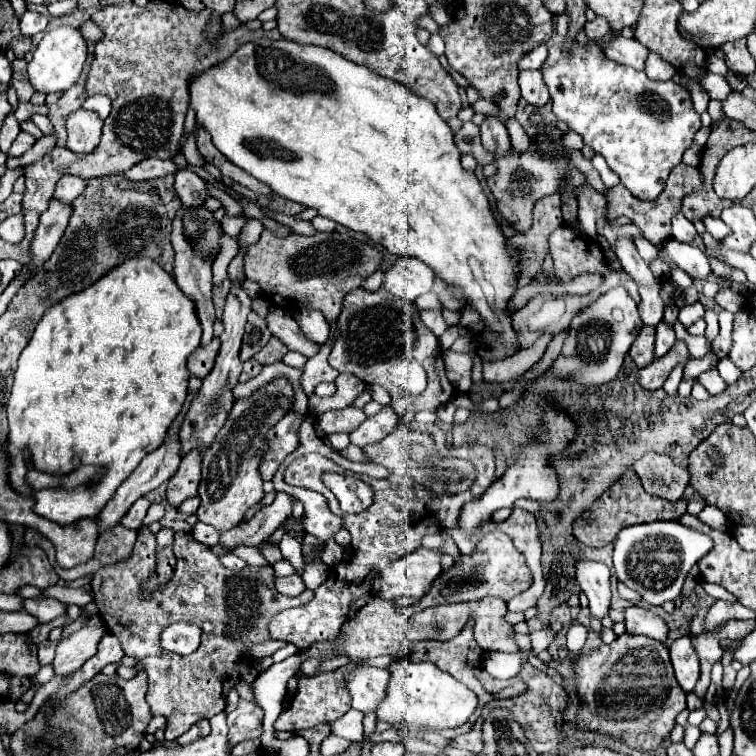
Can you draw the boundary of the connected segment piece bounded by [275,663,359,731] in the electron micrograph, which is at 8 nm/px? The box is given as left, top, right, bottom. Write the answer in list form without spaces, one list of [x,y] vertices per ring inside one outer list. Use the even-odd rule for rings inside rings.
[[[349,663],[349,665],[343,665],[341,669],[335,669],[331,673],[321,673],[315,677],[301,675],[297,693],[293,695],[289,709],[277,717],[275,729],[277,731],[301,731],[301,729],[313,727],[315,723],[329,723],[329,721],[343,717],[351,709],[351,695],[347,689],[347,679],[355,667],[359,667],[359,665]]]

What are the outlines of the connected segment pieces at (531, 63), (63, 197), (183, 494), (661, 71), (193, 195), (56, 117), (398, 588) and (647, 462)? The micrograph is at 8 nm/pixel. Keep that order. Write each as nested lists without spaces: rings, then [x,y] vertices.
[[[537,45],[535,49],[531,49],[519,61],[519,71],[523,71],[523,69],[541,69],[543,63],[545,63],[545,55],[547,55],[547,45]]]
[[[65,175],[57,187],[55,187],[55,199],[65,203],[65,205],[71,205],[77,197],[81,197],[81,193],[85,191],[85,181],[83,179],[77,179],[77,177],[71,177],[71,175]]]
[[[193,449],[187,455],[183,455],[179,471],[169,481],[169,487],[167,487],[169,503],[177,507],[181,501],[195,497],[199,479],[201,479],[201,451]]]
[[[649,51],[647,63],[645,63],[645,73],[649,75],[649,79],[657,79],[657,81],[669,81],[677,71],[673,71],[673,67],[659,55]]]
[[[189,169],[175,173],[175,191],[181,197],[185,207],[201,205],[205,201],[205,197],[207,197],[205,181],[199,175],[195,175],[193,171],[189,171]]]
[[[87,67],[83,69],[79,81],[71,87],[71,91],[65,91],[61,95],[61,99],[51,105],[51,113],[49,113],[49,119],[57,131],[57,145],[61,147],[67,147],[67,129],[65,129],[65,121],[67,117],[75,111],[75,107],[81,107],[81,103],[85,101],[85,93],[83,93],[83,87],[85,87],[85,79],[87,79]]]
[[[419,547],[417,551],[397,559],[381,573],[383,585],[379,587],[379,597],[397,599],[403,595],[409,595],[409,597],[425,595],[431,583],[443,571],[441,567],[443,555],[445,553],[441,549]]]
[[[647,453],[633,469],[643,483],[643,489],[659,499],[677,501],[689,483],[689,471],[677,467],[667,455]]]

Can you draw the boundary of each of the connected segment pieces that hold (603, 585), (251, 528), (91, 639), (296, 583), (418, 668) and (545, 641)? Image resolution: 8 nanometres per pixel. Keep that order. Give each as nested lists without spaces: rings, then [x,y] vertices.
[[[577,561],[577,583],[589,599],[591,617],[601,621],[609,613],[609,567],[595,561]]]
[[[277,491],[277,497],[271,505],[267,507],[261,507],[253,519],[249,519],[247,523],[239,525],[239,527],[233,527],[225,533],[221,533],[221,545],[231,549],[231,547],[237,547],[237,545],[259,545],[261,541],[265,541],[279,525],[283,525],[291,511],[293,511],[293,505],[295,505],[295,497],[285,493],[285,491]]]
[[[93,615],[79,631],[71,634],[69,639],[61,641],[56,648],[55,673],[69,675],[83,667],[83,663],[97,653],[97,643],[108,630],[99,615]]]
[[[287,575],[287,577],[277,577],[275,589],[283,595],[301,595],[305,591],[305,581],[301,575]]]
[[[395,661],[389,667],[389,671],[391,671],[389,691],[385,695],[385,701],[381,701],[377,719],[389,723],[391,727],[407,725],[411,735],[431,733],[437,729],[451,729],[467,723],[467,719],[479,707],[479,699],[471,689],[455,681],[451,675],[435,667],[433,663]]]
[[[541,629],[541,631],[531,631],[531,645],[533,645],[533,653],[539,655],[541,651],[545,651],[549,647],[549,643],[553,641],[553,631],[549,629]]]

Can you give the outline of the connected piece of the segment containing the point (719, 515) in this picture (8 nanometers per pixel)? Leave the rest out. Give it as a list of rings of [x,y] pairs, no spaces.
[[[707,505],[699,515],[697,515],[705,525],[717,529],[717,531],[729,531],[731,529],[731,523],[727,521],[725,513],[713,505]]]

